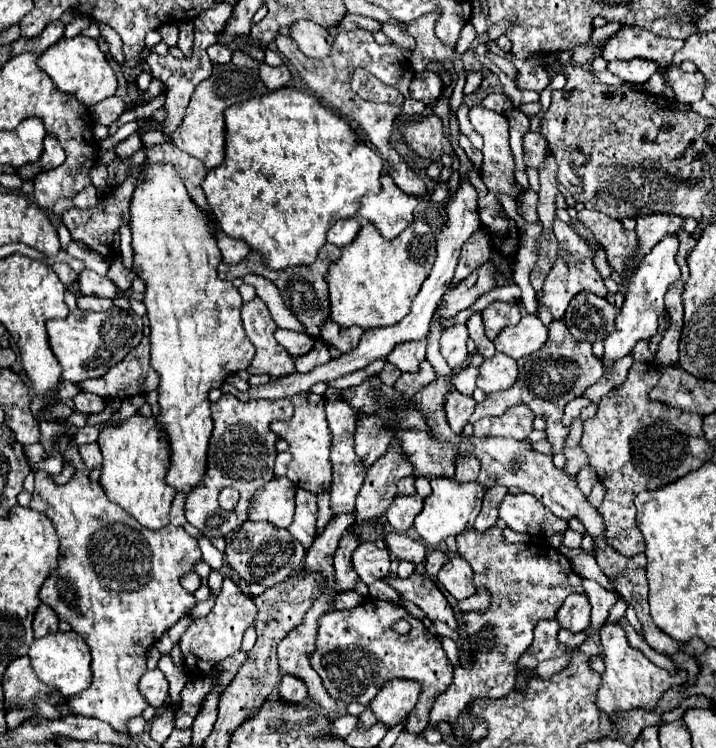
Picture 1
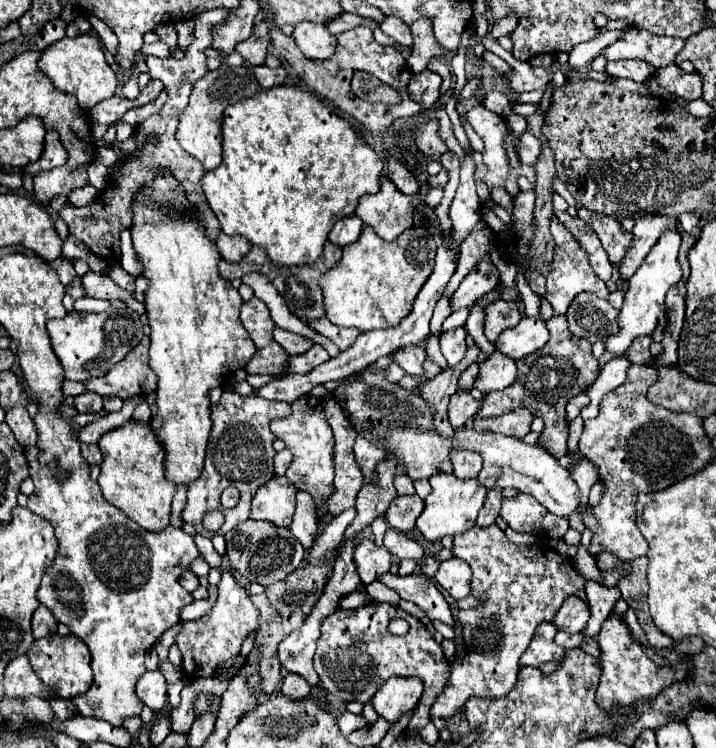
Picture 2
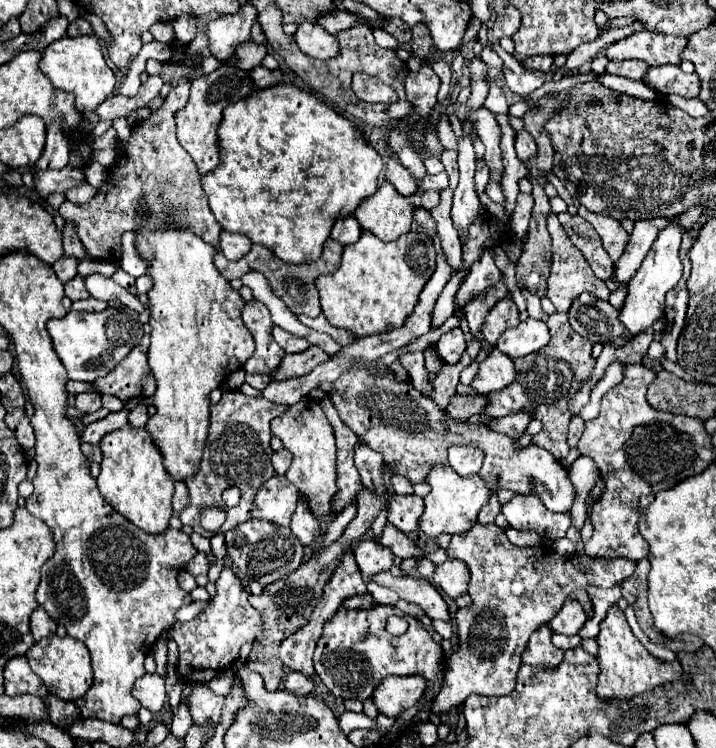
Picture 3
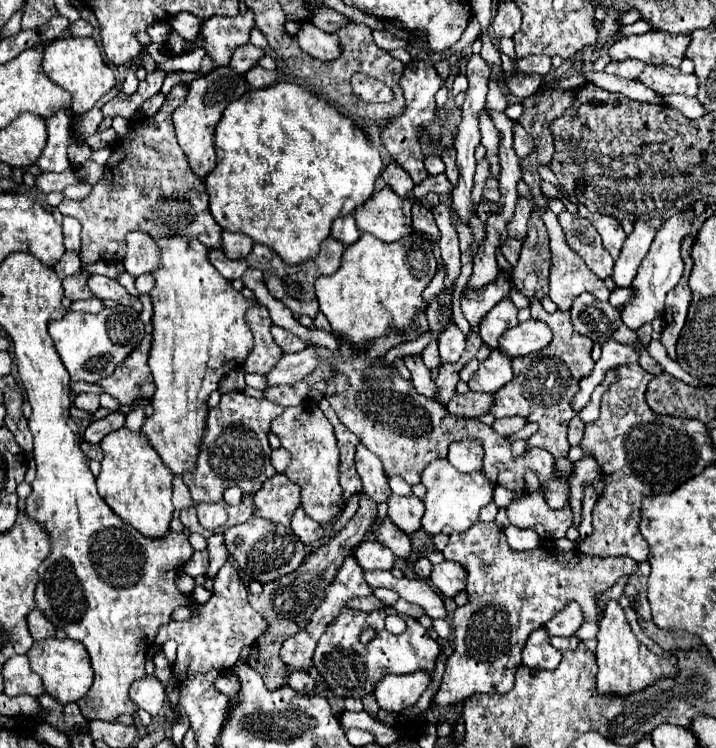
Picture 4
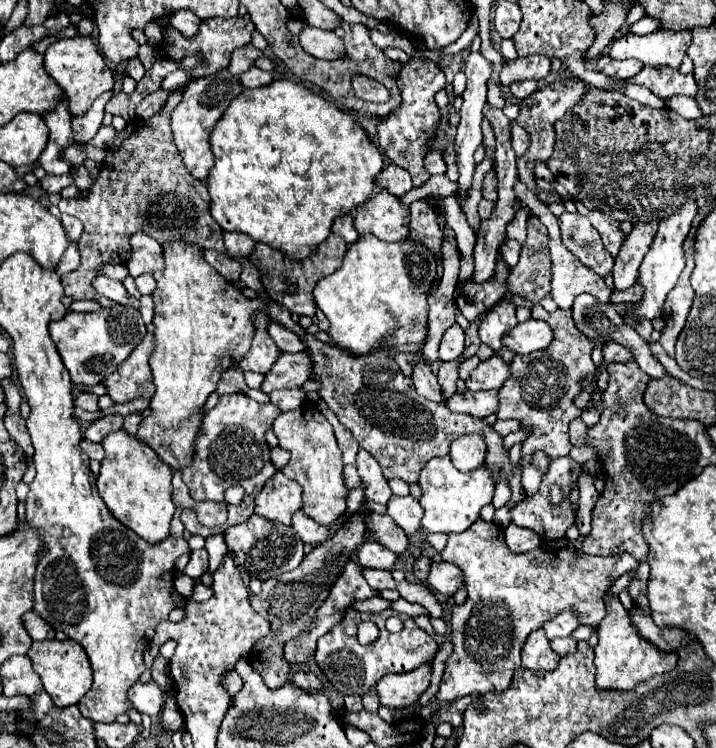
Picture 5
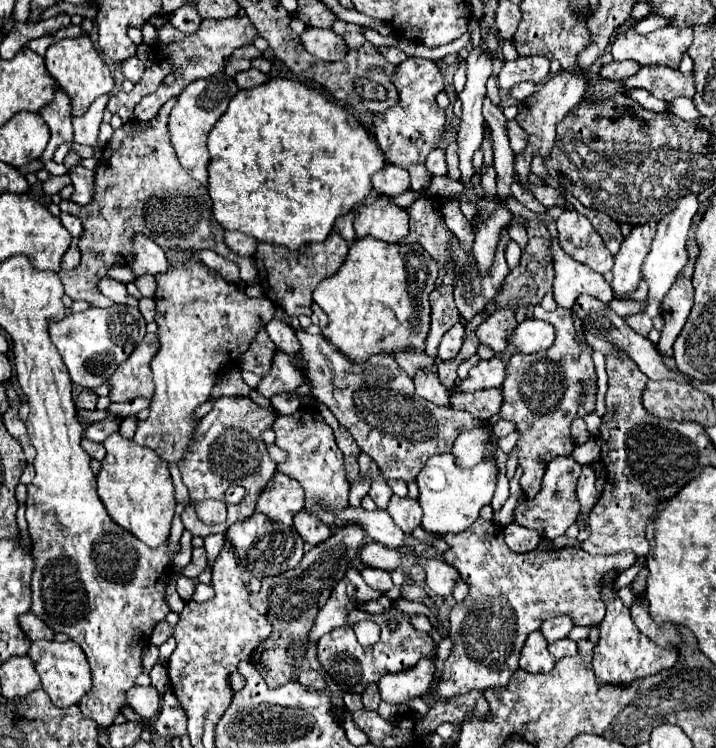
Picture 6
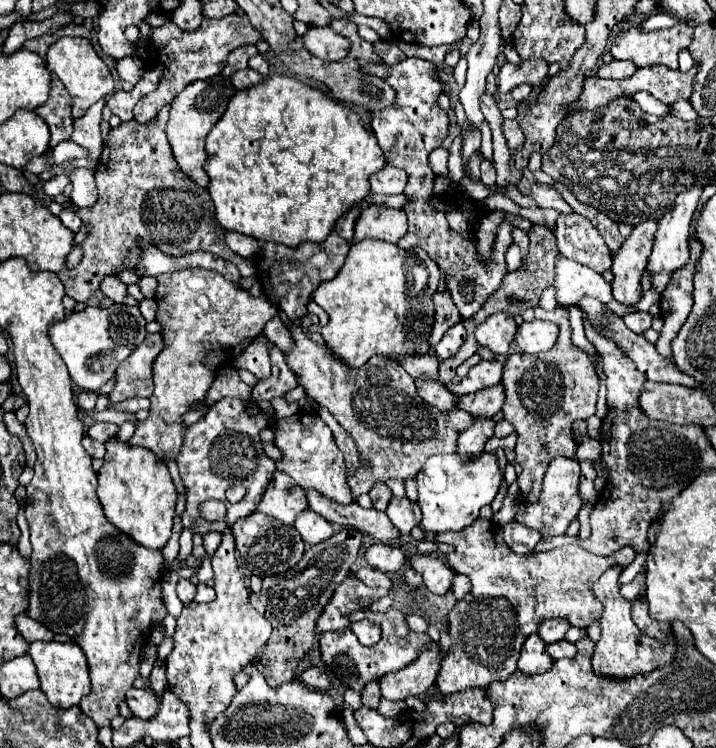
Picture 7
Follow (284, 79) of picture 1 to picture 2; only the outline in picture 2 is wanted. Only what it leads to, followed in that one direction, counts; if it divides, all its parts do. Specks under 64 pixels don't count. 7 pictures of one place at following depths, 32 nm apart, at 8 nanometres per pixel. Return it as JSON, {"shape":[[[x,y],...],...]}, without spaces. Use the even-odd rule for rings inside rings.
{"shape":[[[262,64],[262,66],[256,66],[254,72],[256,72],[256,78],[260,80],[260,84],[262,84],[264,88],[280,86],[280,84],[286,82],[286,76],[288,76],[284,66],[280,66],[280,68],[268,68],[268,66]]]}

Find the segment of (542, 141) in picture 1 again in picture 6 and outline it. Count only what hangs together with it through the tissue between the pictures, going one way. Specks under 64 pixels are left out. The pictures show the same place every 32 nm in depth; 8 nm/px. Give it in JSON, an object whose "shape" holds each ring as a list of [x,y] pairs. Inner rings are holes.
{"shape":[[[516,120],[508,122],[508,138],[510,138],[514,154],[522,154],[524,148],[526,148],[526,144],[528,144],[528,134],[518,126]]]}

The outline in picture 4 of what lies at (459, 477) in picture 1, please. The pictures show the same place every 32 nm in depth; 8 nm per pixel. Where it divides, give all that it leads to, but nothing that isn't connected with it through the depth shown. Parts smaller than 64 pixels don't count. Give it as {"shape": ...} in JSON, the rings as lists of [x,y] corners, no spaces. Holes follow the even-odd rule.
{"shape":[[[476,440],[456,442],[448,450],[448,462],[462,474],[472,474],[482,470],[482,458],[484,458],[484,450]]]}

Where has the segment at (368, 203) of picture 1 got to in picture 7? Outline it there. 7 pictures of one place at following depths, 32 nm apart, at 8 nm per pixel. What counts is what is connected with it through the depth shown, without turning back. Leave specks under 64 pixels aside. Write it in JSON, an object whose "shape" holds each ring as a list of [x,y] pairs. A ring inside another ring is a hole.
{"shape":[[[370,204],[368,208],[360,210],[352,244],[364,238],[376,238],[376,240],[396,244],[406,232],[408,232],[408,220],[402,210]]]}

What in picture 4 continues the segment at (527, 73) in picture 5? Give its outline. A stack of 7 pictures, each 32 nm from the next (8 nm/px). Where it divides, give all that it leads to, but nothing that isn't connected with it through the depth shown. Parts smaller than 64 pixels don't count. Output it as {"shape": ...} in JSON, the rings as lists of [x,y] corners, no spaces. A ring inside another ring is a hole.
{"shape":[[[528,56],[524,60],[516,60],[520,72],[524,74],[542,74],[546,76],[552,68],[552,58],[550,56]]]}

